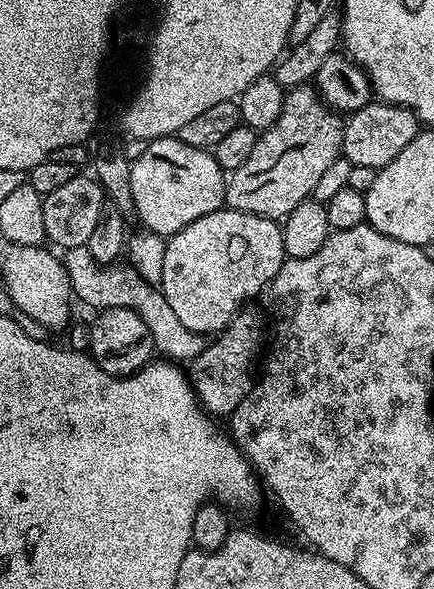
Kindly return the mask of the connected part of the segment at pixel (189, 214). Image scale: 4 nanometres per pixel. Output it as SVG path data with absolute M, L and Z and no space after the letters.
M177 136L150 139L148 148L131 163L129 188L133 190L134 217L143 221L144 231L176 234L193 220L224 209L227 181L212 151L193 148Z

